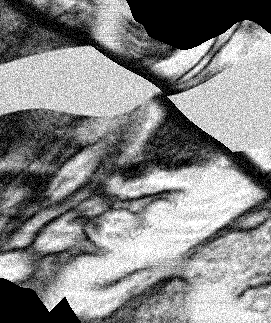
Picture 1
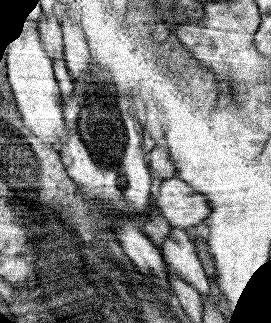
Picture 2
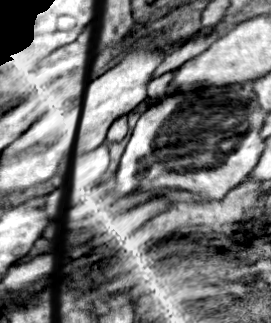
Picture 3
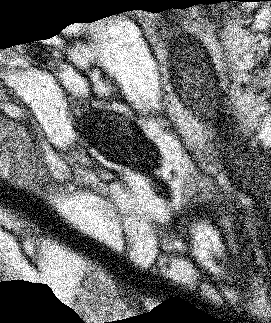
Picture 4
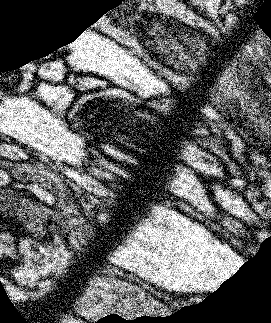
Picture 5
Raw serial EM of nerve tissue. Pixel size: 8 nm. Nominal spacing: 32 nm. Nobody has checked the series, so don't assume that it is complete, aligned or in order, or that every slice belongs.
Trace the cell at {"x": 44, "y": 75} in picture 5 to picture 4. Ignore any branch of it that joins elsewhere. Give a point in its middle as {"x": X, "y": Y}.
{"x": 78, "y": 52}

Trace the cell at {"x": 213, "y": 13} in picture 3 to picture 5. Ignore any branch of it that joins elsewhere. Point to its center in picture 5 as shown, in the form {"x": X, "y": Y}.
{"x": 7, "y": 152}

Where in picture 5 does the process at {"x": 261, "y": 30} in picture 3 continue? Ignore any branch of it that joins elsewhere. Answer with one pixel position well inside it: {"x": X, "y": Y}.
{"x": 32, "y": 126}

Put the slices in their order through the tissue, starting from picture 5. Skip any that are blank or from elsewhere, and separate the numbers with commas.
5, 4, 2, 1, 3

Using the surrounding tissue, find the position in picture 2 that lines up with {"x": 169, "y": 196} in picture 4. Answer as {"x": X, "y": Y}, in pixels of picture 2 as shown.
{"x": 121, "y": 197}

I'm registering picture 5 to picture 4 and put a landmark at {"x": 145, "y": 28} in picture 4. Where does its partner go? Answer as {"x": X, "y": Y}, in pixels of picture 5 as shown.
{"x": 98, "y": 28}

